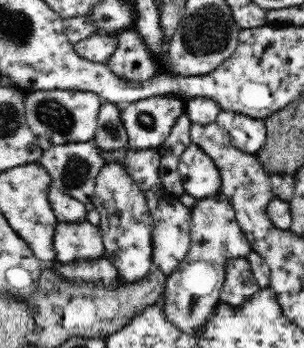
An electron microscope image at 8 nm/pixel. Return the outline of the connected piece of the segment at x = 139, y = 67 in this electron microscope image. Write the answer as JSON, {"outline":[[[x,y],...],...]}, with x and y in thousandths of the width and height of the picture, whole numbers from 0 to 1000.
{"outline":[[[434,80],[385,98],[385,141],[349,175],[359,198],[418,233],[464,239],[510,221],[523,198],[457,92]]]}

